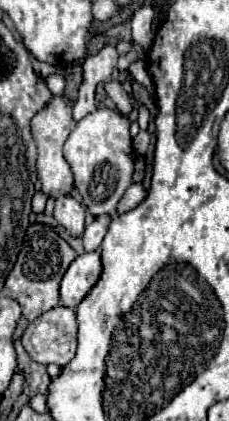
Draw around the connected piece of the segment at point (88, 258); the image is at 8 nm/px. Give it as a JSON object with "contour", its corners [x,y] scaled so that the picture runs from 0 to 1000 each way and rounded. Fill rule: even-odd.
{"contour":[[[437,591],[341,606],[306,634],[288,639],[262,667],[262,720],[288,729],[341,729],[341,720],[376,705],[402,677],[428,667],[445,644]]]}

